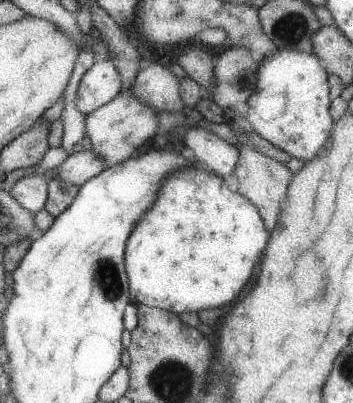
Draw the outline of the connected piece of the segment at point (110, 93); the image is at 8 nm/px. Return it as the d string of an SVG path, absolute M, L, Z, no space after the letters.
M99 59L84 73L74 99L83 116L112 101L121 91L118 67L111 59Z

